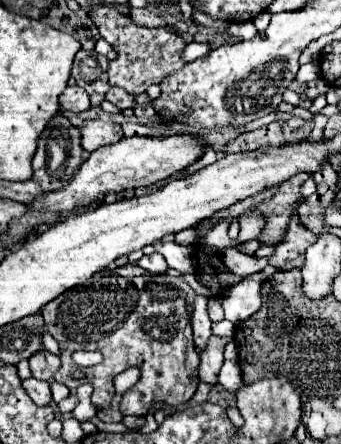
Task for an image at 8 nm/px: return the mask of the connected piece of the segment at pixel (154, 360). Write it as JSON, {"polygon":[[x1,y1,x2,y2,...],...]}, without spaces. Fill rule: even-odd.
{"polygon":[[134,265,104,269,86,283,64,291,42,307,44,323,60,345,62,365,54,379,64,383,68,389,76,389,80,383,92,381,92,403,98,409,106,409,114,399,112,379,128,367,140,367,140,381,126,391,118,403,122,415,142,417,156,399,172,407,190,401,198,387,198,357,188,357,188,349,194,349,190,327,192,299,192,287,180,277,154,275],[78,349,100,351,104,355,104,363,94,367,72,365,70,355],[74,371,84,371,86,379,74,379]]}

